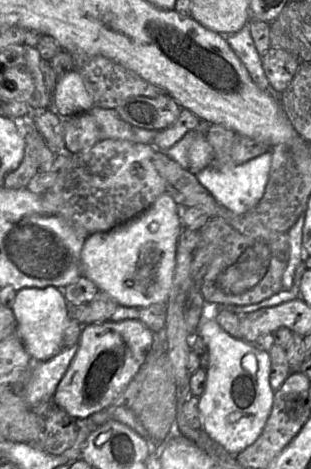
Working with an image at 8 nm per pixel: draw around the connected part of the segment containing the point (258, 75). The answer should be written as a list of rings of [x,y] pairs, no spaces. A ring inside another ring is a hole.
[[[248,24],[236,33],[224,36],[232,50],[248,70],[253,81],[259,88],[268,90],[270,83],[264,74],[262,56],[254,44]]]

